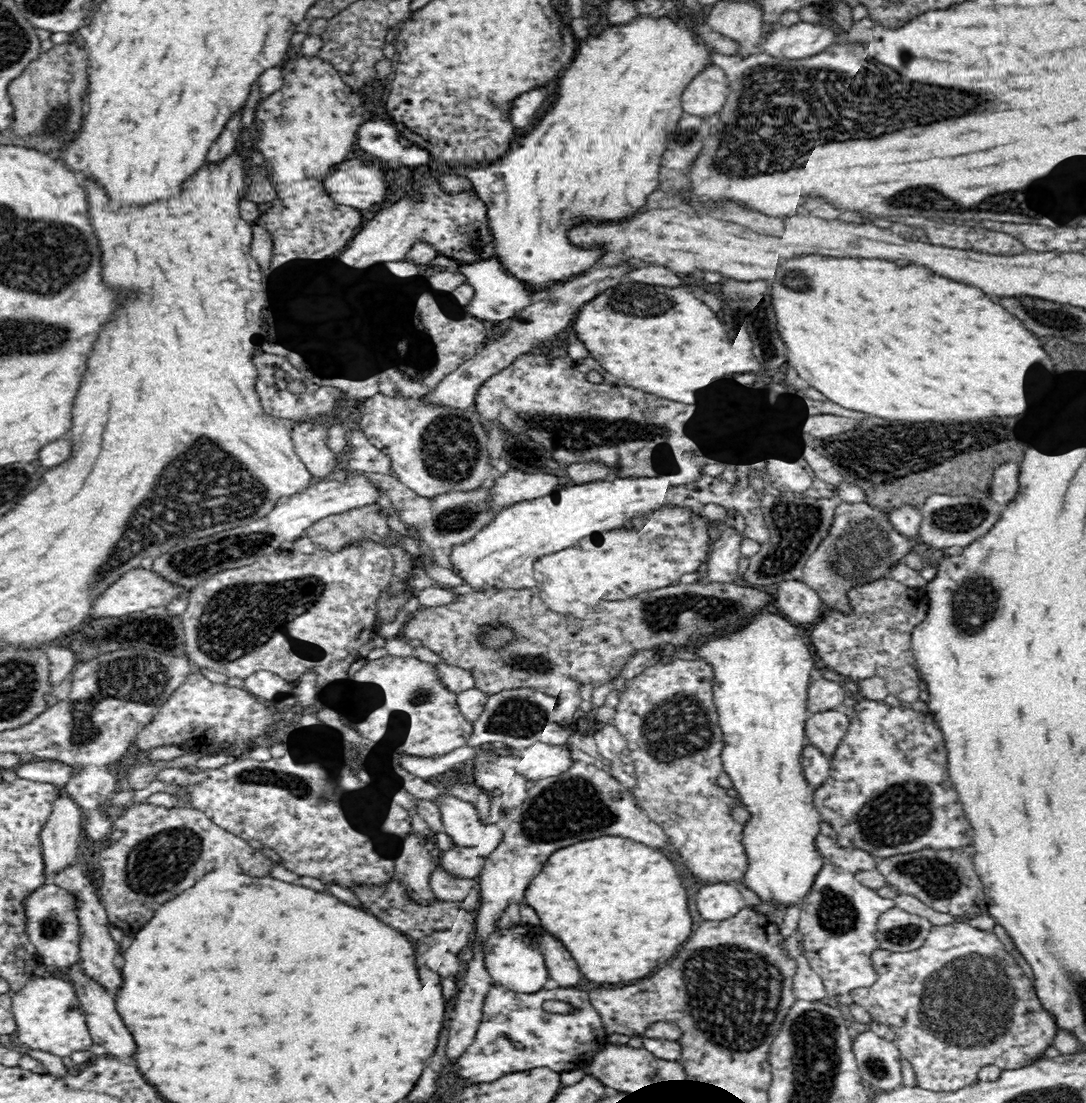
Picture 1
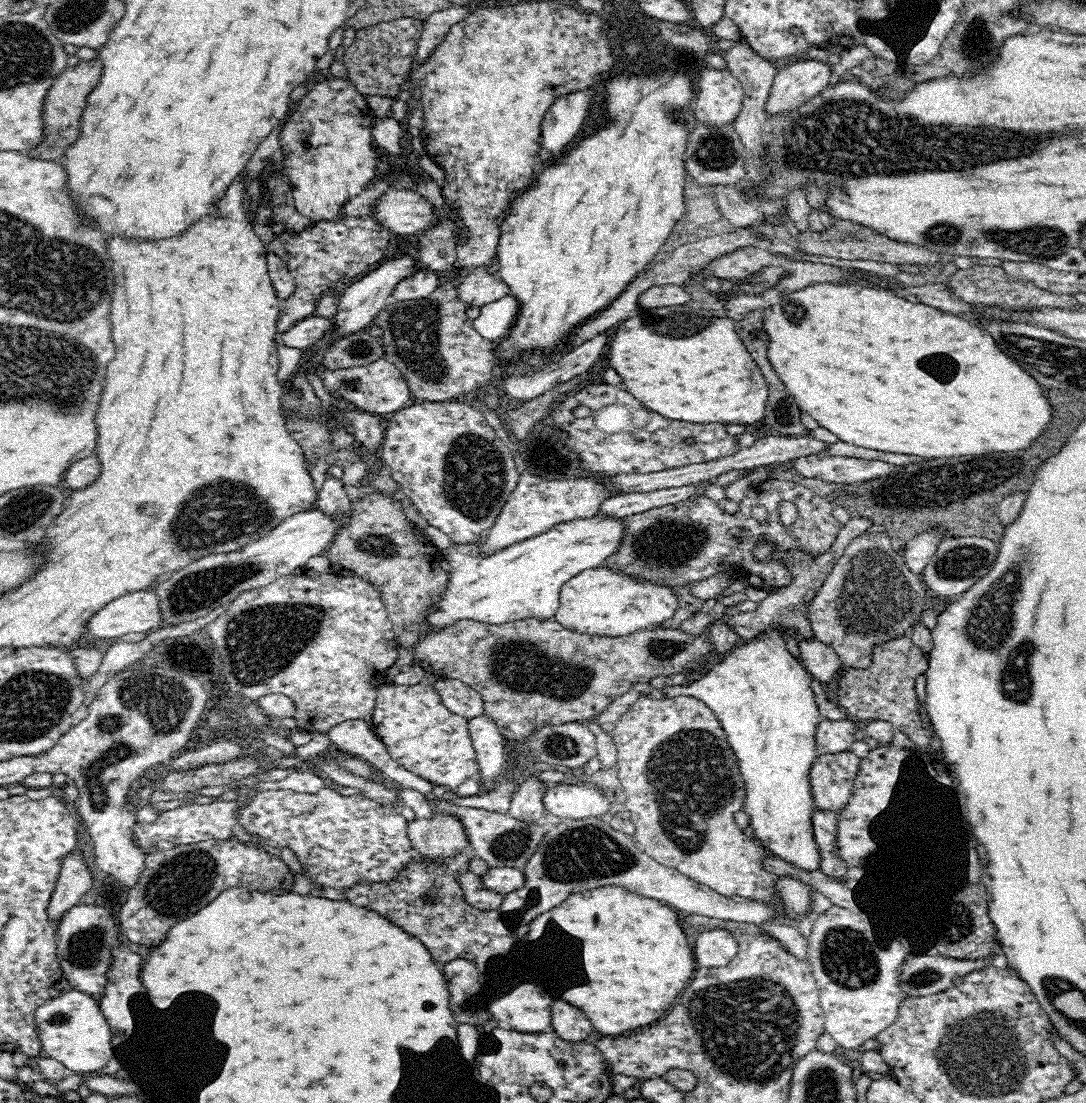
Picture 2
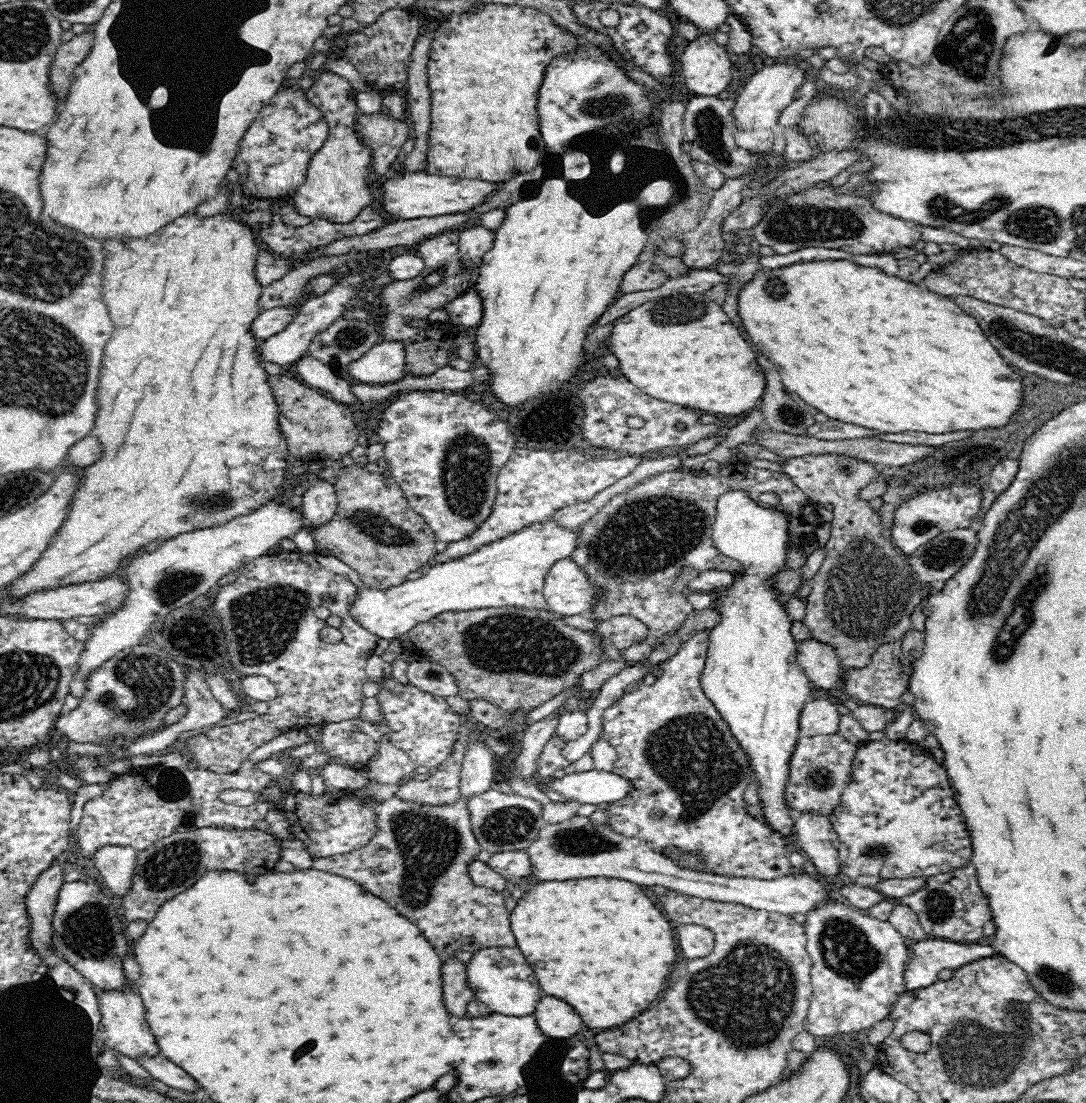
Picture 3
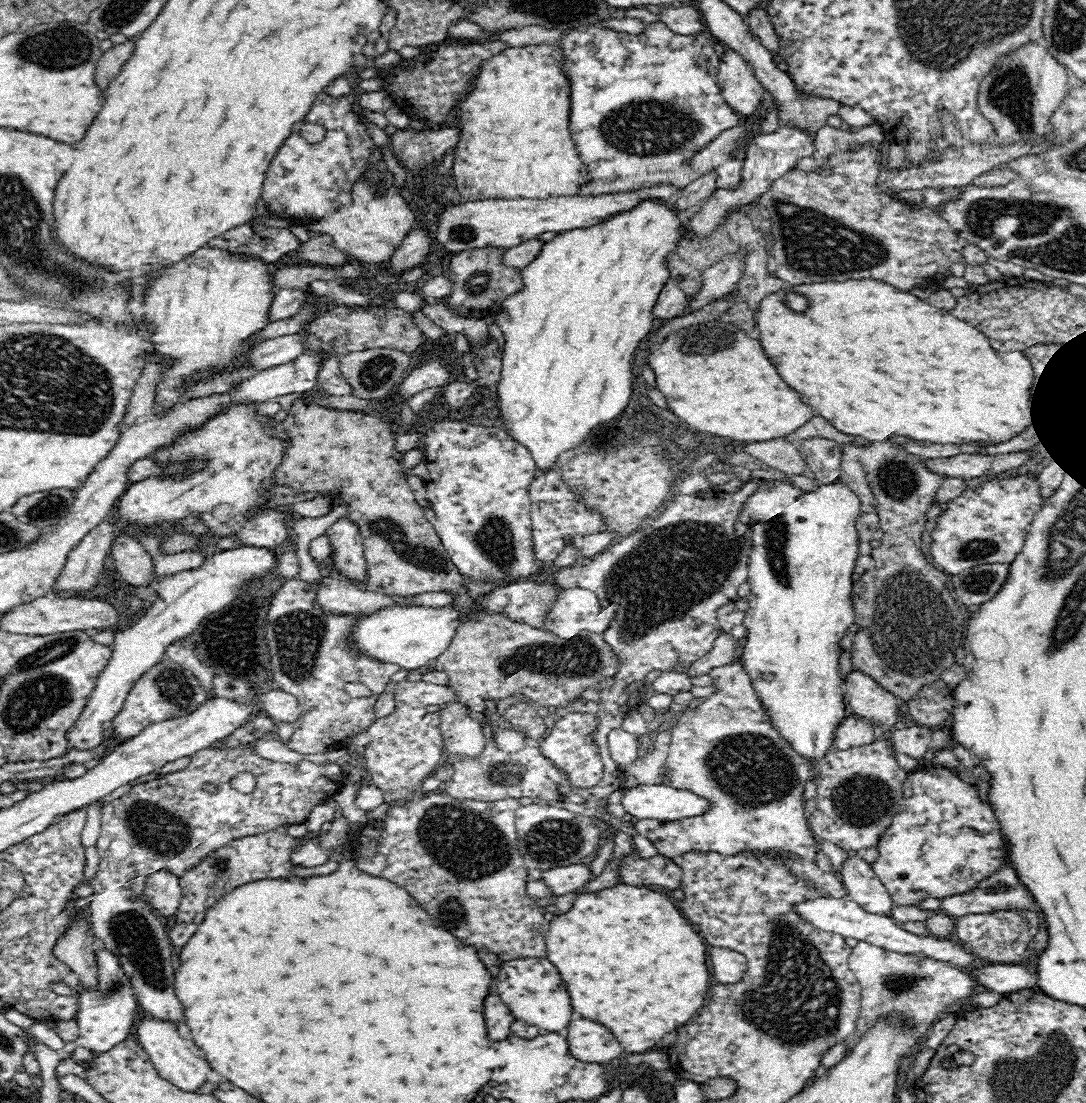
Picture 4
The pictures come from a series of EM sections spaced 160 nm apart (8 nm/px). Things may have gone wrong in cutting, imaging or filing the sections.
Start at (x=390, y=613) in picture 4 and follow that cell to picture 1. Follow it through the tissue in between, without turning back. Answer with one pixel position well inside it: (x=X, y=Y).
(x=500, y=558)

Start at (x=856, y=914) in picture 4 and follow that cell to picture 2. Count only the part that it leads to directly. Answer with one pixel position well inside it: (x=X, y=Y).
(x=577, y=855)

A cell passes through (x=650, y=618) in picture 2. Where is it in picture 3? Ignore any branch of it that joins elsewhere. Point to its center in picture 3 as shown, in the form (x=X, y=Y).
(x=569, y=591)

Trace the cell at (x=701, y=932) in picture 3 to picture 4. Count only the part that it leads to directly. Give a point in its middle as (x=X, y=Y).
(x=728, y=966)

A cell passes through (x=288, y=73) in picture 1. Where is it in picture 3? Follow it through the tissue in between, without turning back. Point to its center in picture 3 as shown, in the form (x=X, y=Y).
(x=335, y=187)

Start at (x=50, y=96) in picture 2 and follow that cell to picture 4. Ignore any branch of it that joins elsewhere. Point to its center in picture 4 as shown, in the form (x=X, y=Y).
(x=110, y=67)

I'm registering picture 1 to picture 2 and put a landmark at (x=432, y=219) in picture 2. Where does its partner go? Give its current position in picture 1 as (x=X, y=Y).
(x=413, y=200)

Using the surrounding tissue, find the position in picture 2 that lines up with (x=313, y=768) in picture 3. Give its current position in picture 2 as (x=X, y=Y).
(x=326, y=786)

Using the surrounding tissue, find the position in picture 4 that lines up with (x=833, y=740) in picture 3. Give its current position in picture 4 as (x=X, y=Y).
(x=872, y=759)

